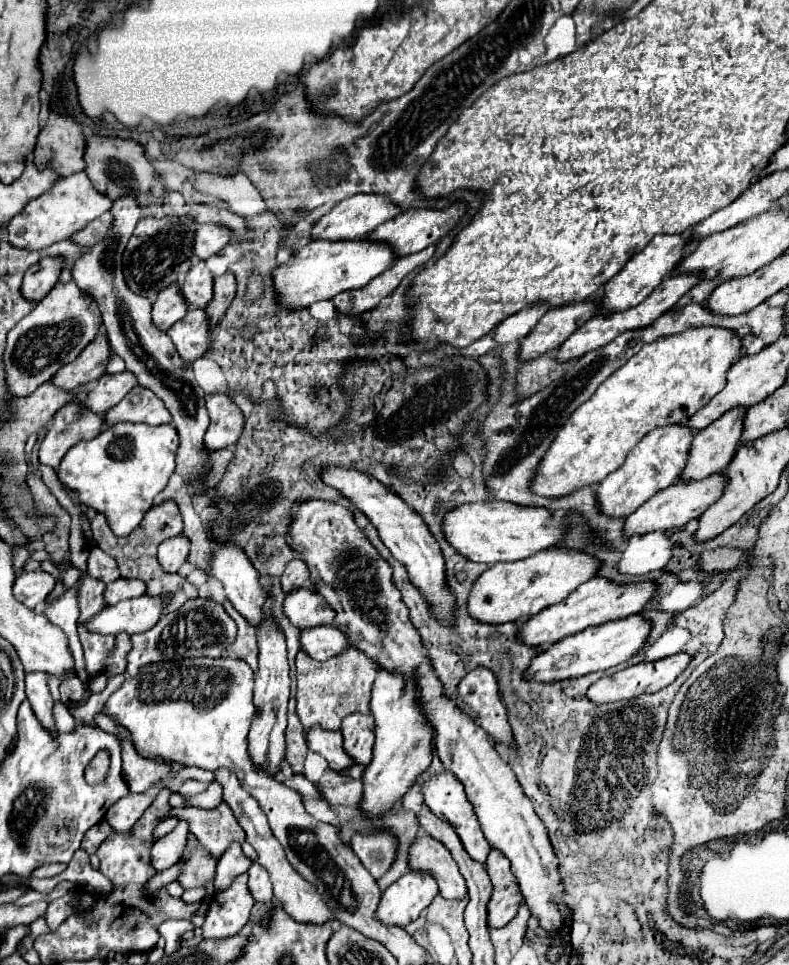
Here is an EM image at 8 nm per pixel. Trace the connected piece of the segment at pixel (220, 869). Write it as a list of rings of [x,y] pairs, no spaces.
[[[231,844],[229,850],[225,850],[225,854],[221,856],[221,860],[217,862],[217,876],[215,876],[215,892],[225,890],[229,884],[233,884],[233,880],[247,872],[249,866],[253,864],[251,858],[247,858],[241,850],[239,844]]]

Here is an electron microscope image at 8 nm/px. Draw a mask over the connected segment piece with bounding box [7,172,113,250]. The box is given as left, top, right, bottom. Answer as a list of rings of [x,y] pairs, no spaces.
[[[77,172],[75,176],[59,178],[49,192],[31,200],[27,204],[27,208],[7,224],[9,242],[17,248],[43,250],[43,248],[51,246],[53,242],[59,242],[59,240],[65,240],[65,238],[77,234],[91,220],[109,212],[111,206],[113,206],[113,200],[107,194],[97,192],[91,186],[91,180],[87,178],[85,172]]]

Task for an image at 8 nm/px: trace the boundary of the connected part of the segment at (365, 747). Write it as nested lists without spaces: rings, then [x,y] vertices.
[[[351,714],[341,724],[343,748],[357,764],[369,764],[375,744],[375,720],[371,714]]]

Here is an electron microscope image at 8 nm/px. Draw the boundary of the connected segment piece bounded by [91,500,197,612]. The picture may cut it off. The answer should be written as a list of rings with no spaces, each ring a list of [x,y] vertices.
[[[165,500],[165,502],[159,502],[155,506],[149,508],[145,520],[143,520],[143,528],[135,530],[127,542],[117,542],[117,536],[113,536],[109,524],[107,524],[107,518],[103,514],[97,514],[91,522],[91,530],[93,530],[93,540],[95,544],[107,552],[109,556],[113,556],[117,560],[117,566],[121,570],[121,576],[123,578],[141,578],[145,584],[147,584],[147,594],[149,596],[161,596],[161,594],[171,594],[173,600],[169,602],[167,606],[167,612],[183,606],[189,598],[195,598],[197,596],[197,588],[187,582],[187,578],[183,578],[181,574],[169,574],[169,572],[163,572],[159,560],[157,560],[157,546],[167,540],[167,538],[173,538],[177,534],[183,532],[183,518],[181,518],[181,510],[177,506],[175,500]]]

